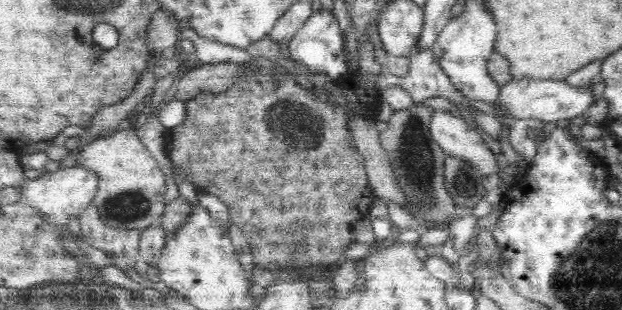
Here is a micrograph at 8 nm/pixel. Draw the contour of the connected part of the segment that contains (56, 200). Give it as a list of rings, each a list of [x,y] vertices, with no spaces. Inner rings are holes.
[[[74,166],[59,168],[55,172],[45,173],[38,178],[27,180],[17,189],[21,189],[18,202],[40,212],[44,220],[50,224],[66,226],[73,215],[79,216],[90,206],[98,192],[98,175],[90,169]]]

